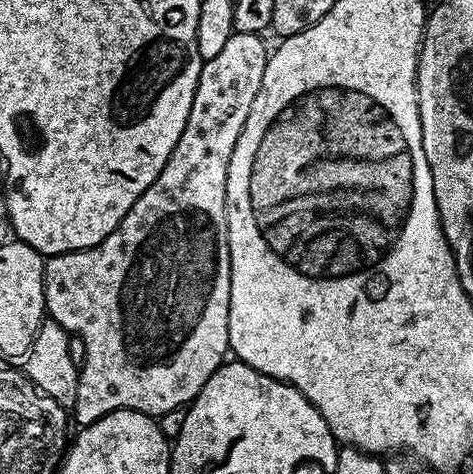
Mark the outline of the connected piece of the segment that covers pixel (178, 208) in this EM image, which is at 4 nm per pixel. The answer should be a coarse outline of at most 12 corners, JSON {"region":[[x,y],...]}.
{"region":[[203,60],[160,175],[46,257],[72,417],[161,419],[227,360],[226,191],[268,77]]}

